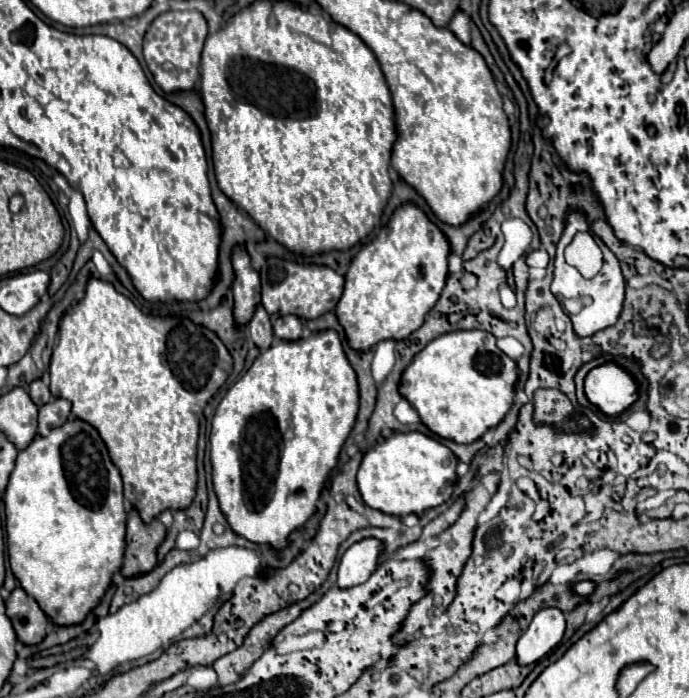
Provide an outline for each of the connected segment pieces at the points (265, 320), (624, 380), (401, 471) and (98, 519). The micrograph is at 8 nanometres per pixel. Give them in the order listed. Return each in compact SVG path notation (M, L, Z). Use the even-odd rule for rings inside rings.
M263 306L257 308L253 320L249 322L249 334L251 334L251 340L255 342L255 346L263 352L267 350L271 344L273 344L273 328L271 328L271 320L269 320L269 314L263 310Z
M605 362L585 376L585 396L603 414L617 418L639 398L639 384L617 362Z
M393 434L375 448L371 448L357 472L359 492L363 502L389 516L421 514L449 500L457 482L457 456L441 442L421 434Z
M69 420L47 436L37 436L29 448L17 454L15 470L5 490L5 528L9 564L21 588L39 604L53 624L81 624L101 602L125 554L123 482L93 426L81 420Z

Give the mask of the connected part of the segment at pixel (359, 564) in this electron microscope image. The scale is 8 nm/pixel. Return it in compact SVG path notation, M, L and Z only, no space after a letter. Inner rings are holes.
M363 538L349 546L339 562L337 586L357 586L367 582L379 564L383 548L383 542L377 538Z

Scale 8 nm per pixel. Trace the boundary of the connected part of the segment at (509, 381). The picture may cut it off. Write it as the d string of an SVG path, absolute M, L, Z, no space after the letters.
M457 330L435 338L413 358L413 364L409 364L407 370L403 372L399 392L413 404L413 408L421 416L421 422L433 434L445 440L453 440L457 444L471 444L505 418L505 414L513 404L515 382L517 382L517 364L497 348L493 334L483 330Z

